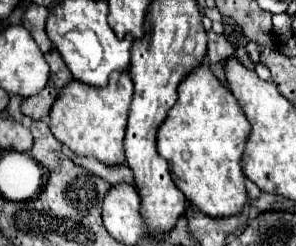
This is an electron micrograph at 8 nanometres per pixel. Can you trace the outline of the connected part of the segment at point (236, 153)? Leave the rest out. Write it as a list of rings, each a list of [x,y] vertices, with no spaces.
[[[200,65],[178,87],[178,101],[158,129],[158,153],[168,161],[176,187],[192,207],[212,219],[228,219],[238,215],[248,201],[242,171],[248,135],[250,123],[232,91]]]

